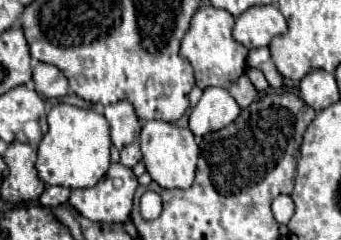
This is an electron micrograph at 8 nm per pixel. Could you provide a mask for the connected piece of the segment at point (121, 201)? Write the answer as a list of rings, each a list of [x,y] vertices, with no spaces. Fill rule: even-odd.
[[[114,163],[108,173],[88,189],[74,189],[70,193],[70,205],[86,219],[98,221],[98,223],[124,223],[130,217],[132,209],[132,197],[138,187],[138,181],[132,173],[132,169],[122,167],[122,163]]]

